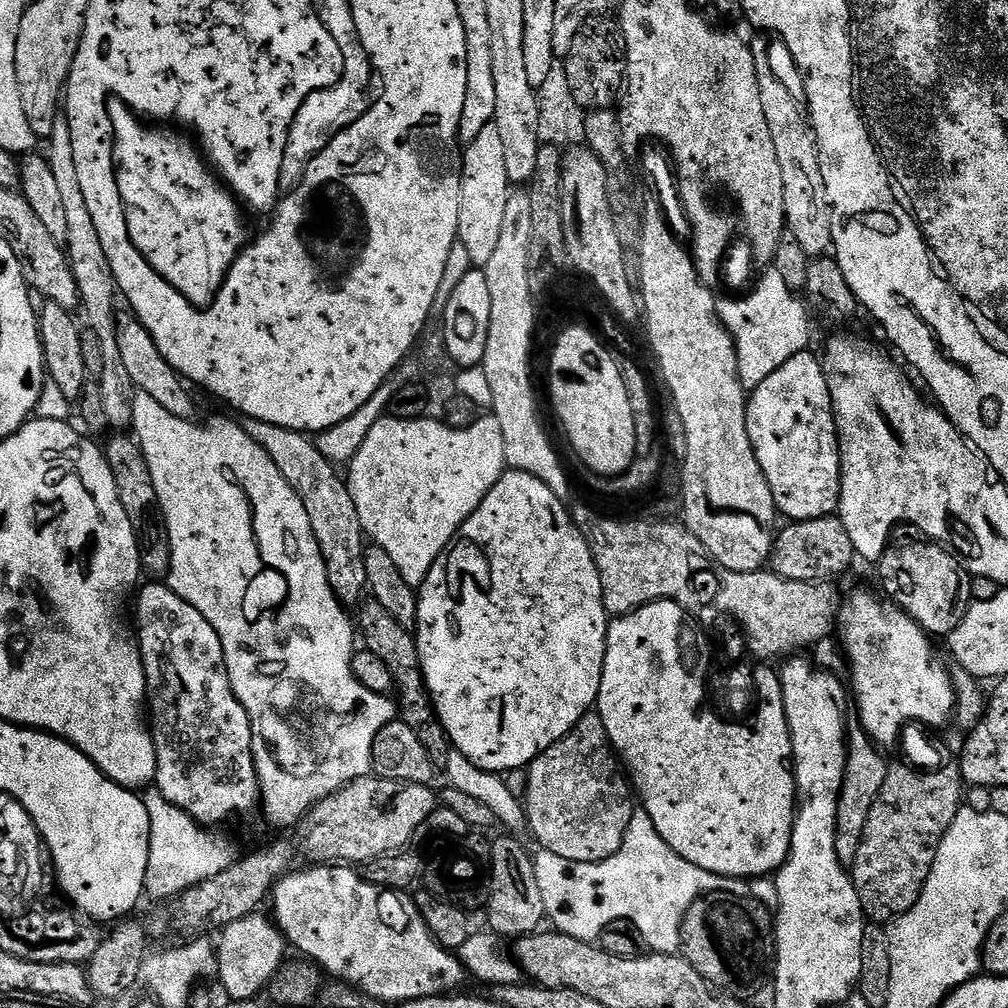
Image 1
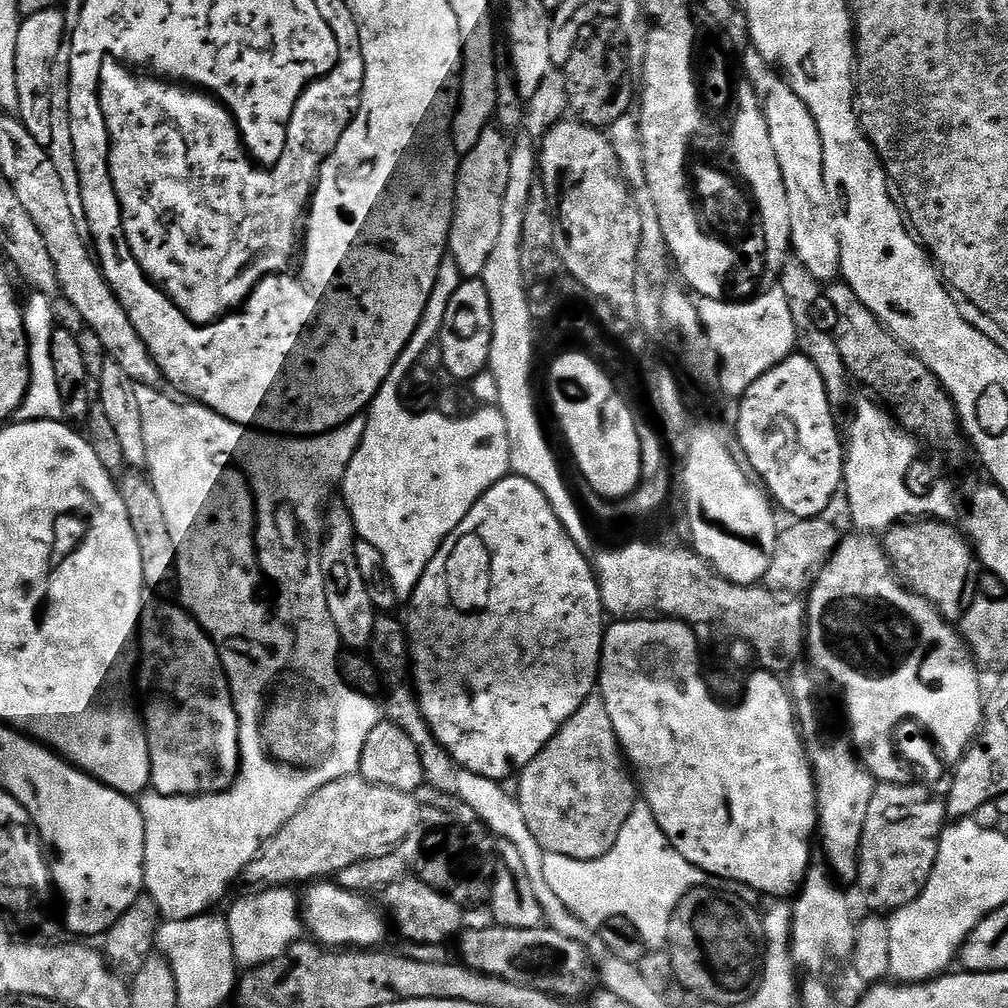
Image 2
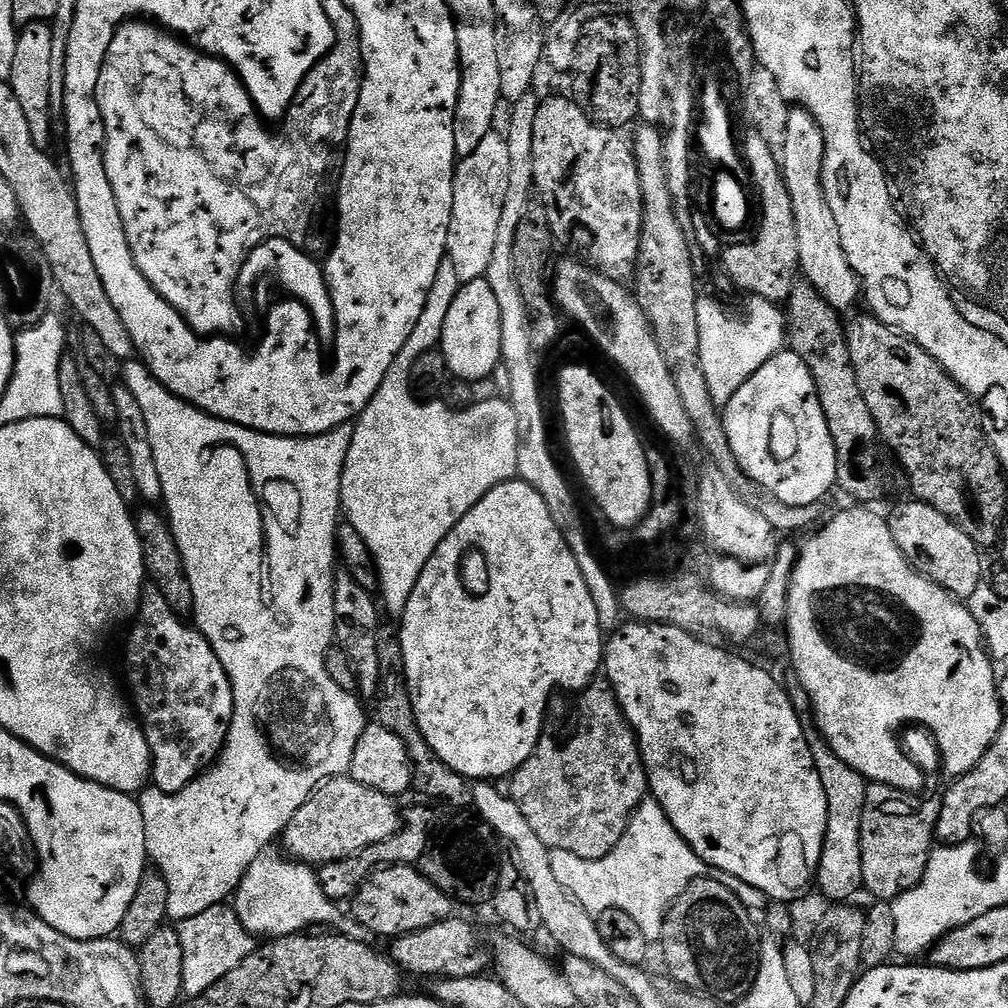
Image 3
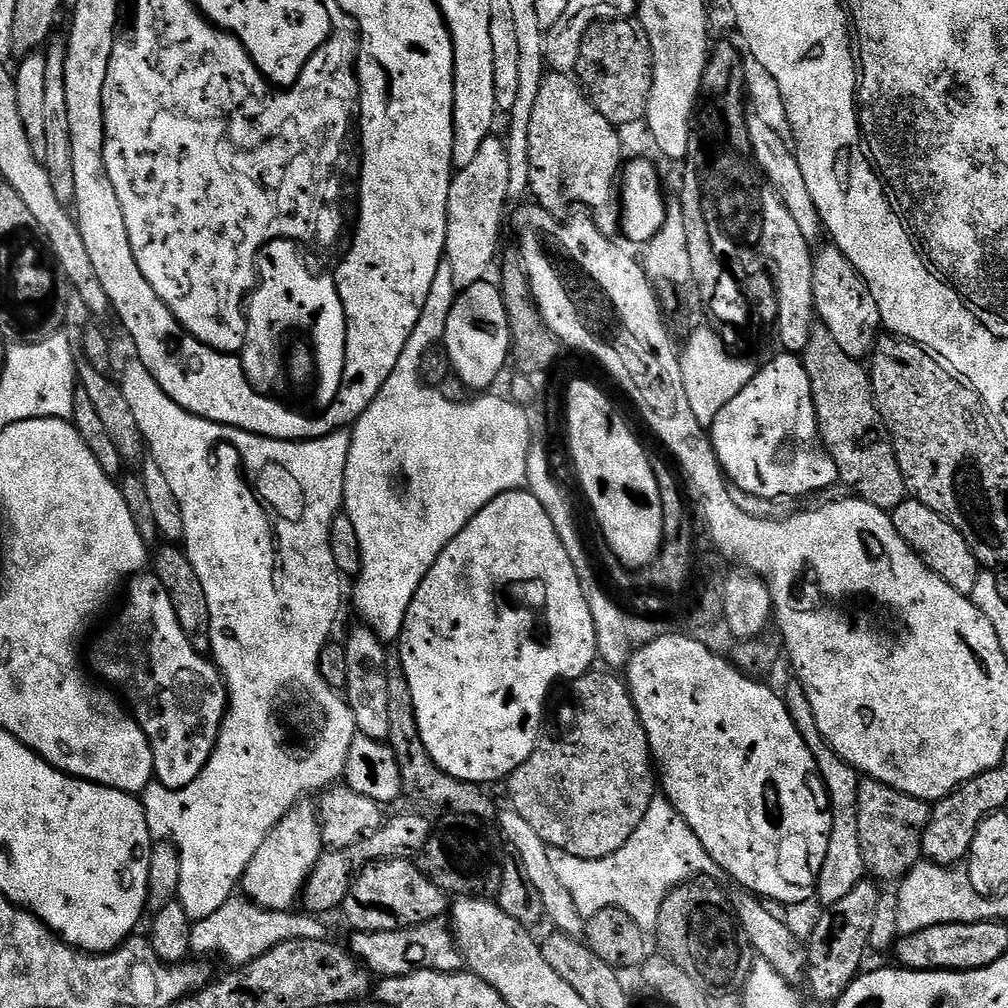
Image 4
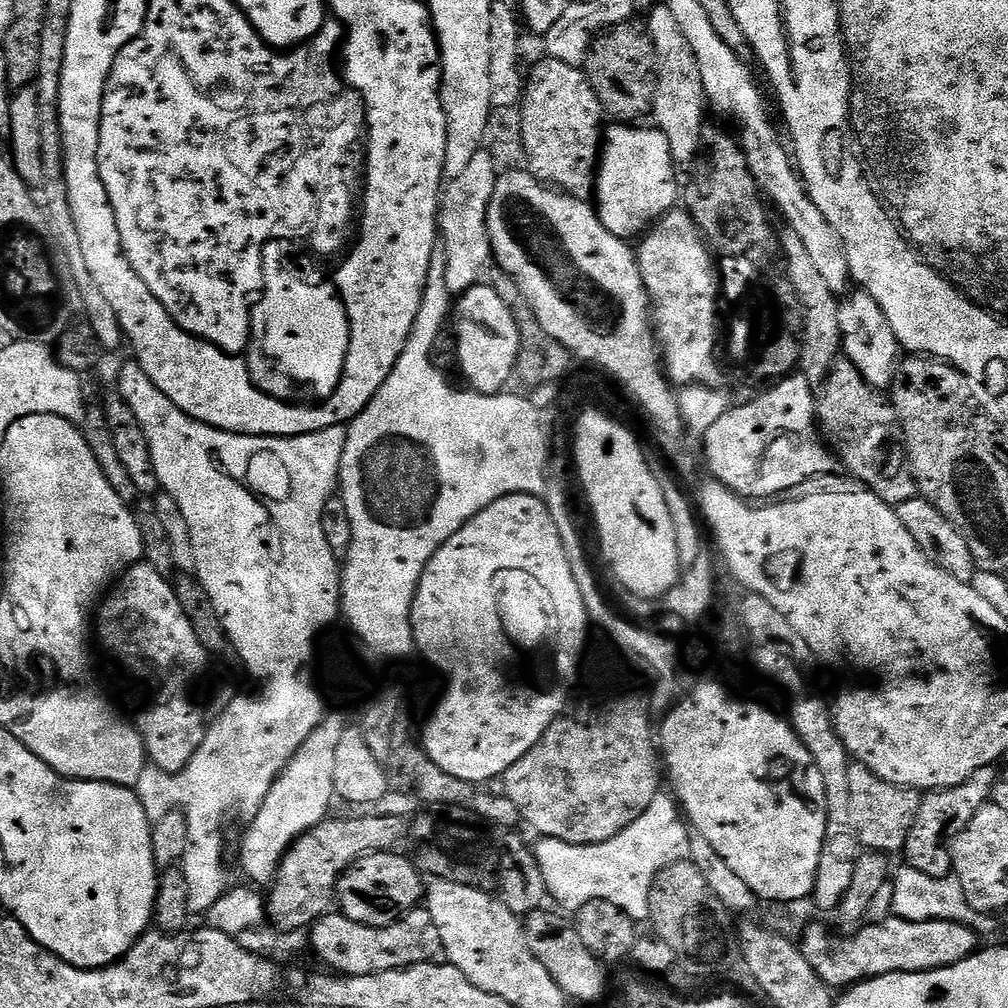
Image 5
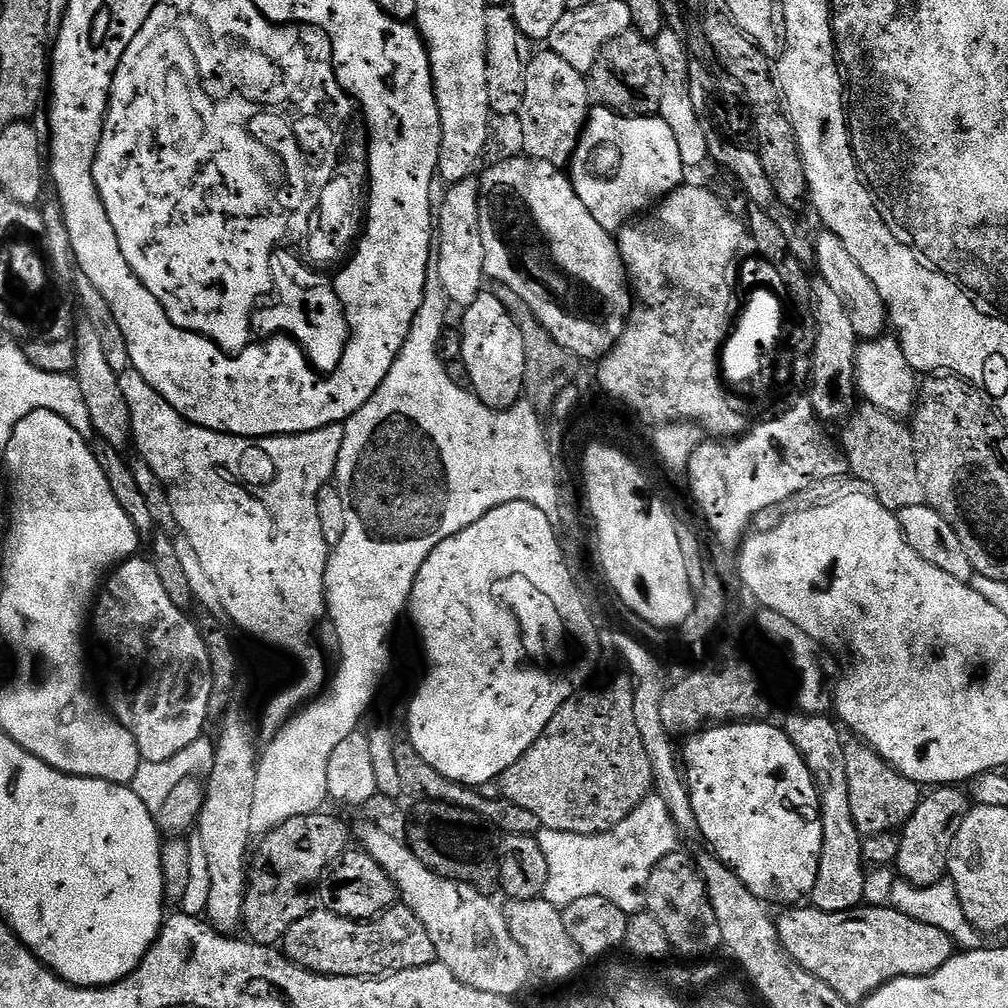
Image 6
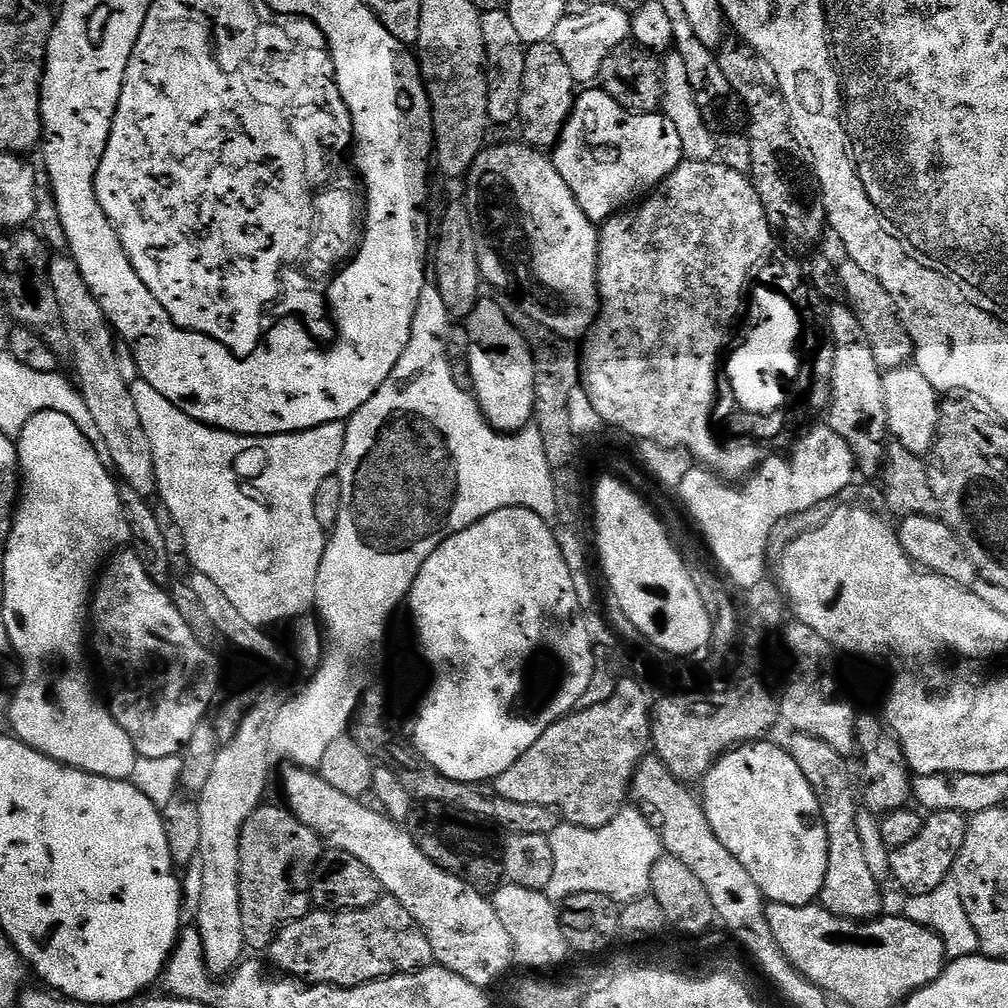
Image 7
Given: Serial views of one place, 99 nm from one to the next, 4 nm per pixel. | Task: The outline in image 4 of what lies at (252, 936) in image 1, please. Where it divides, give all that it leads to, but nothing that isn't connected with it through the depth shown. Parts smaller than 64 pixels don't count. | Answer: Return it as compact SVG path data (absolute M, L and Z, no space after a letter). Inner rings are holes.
M301 802L295 808L289 809L283 818L276 823L272 833L264 840L264 847L254 854L250 866L246 866L242 881L243 895L253 900L258 906L287 912L292 904L301 899L304 883L308 880L312 867L316 865L322 848L320 821L317 813Z

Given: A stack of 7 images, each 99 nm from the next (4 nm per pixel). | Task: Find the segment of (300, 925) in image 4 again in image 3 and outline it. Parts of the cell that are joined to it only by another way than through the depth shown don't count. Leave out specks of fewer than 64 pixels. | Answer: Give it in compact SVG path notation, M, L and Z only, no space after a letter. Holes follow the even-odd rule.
M227 903L211 904L210 910L202 910L202 914L194 914L194 918L179 921L178 931L182 942L184 996L188 998L206 994L214 982L222 982L234 966L238 966L258 947L246 926L242 926L235 907Z

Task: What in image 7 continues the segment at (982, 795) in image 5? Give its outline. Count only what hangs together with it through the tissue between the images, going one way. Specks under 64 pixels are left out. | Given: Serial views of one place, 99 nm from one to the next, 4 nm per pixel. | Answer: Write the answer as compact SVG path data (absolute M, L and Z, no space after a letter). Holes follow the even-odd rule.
M934 812L925 819L918 838L906 842L906 846L891 849L889 870L891 879L909 888L909 893L928 892L938 887L943 880L952 876L952 867L956 865L962 842L966 842L968 820L962 812Z

